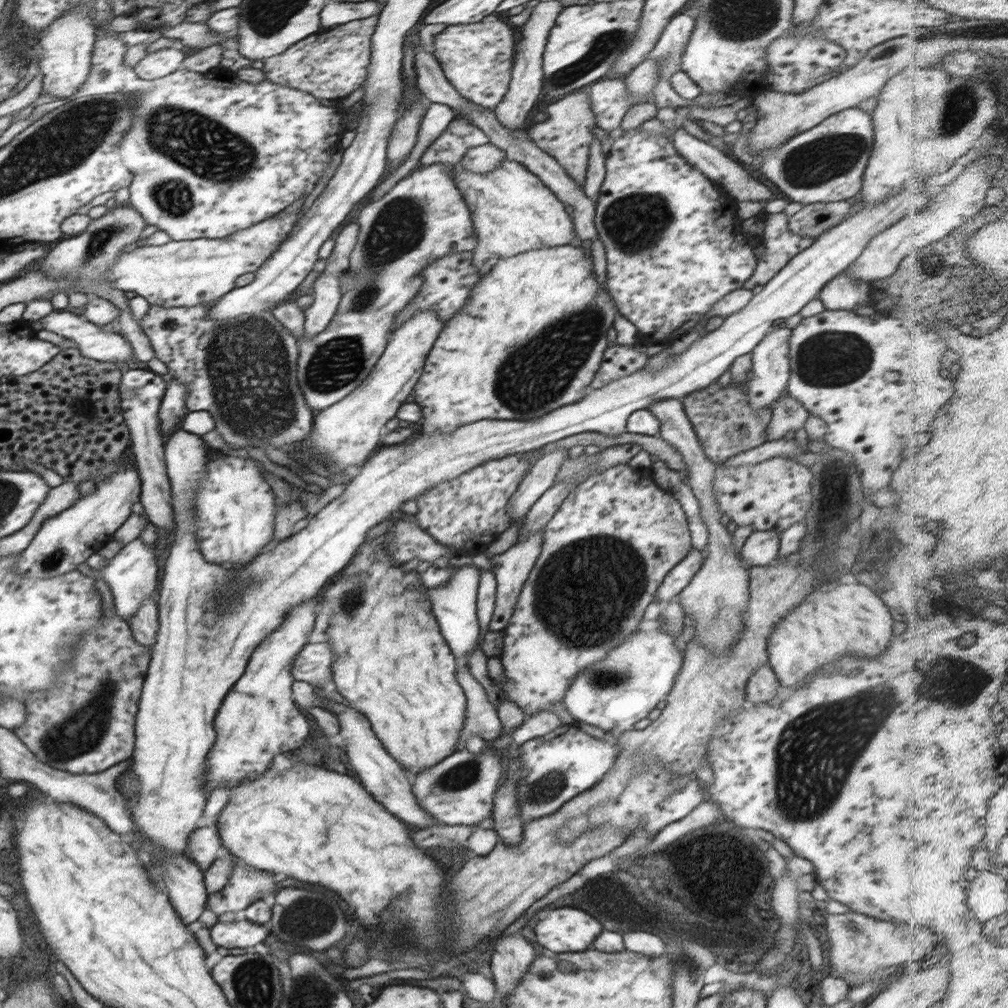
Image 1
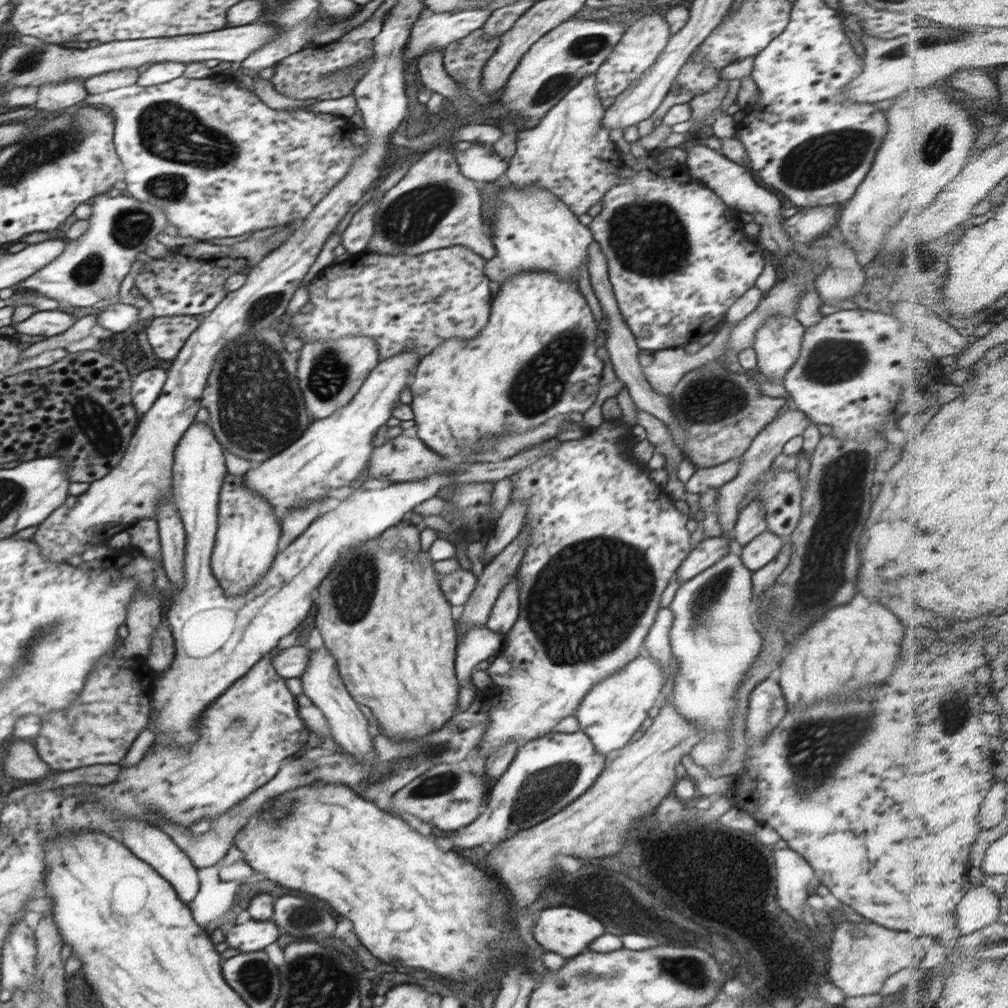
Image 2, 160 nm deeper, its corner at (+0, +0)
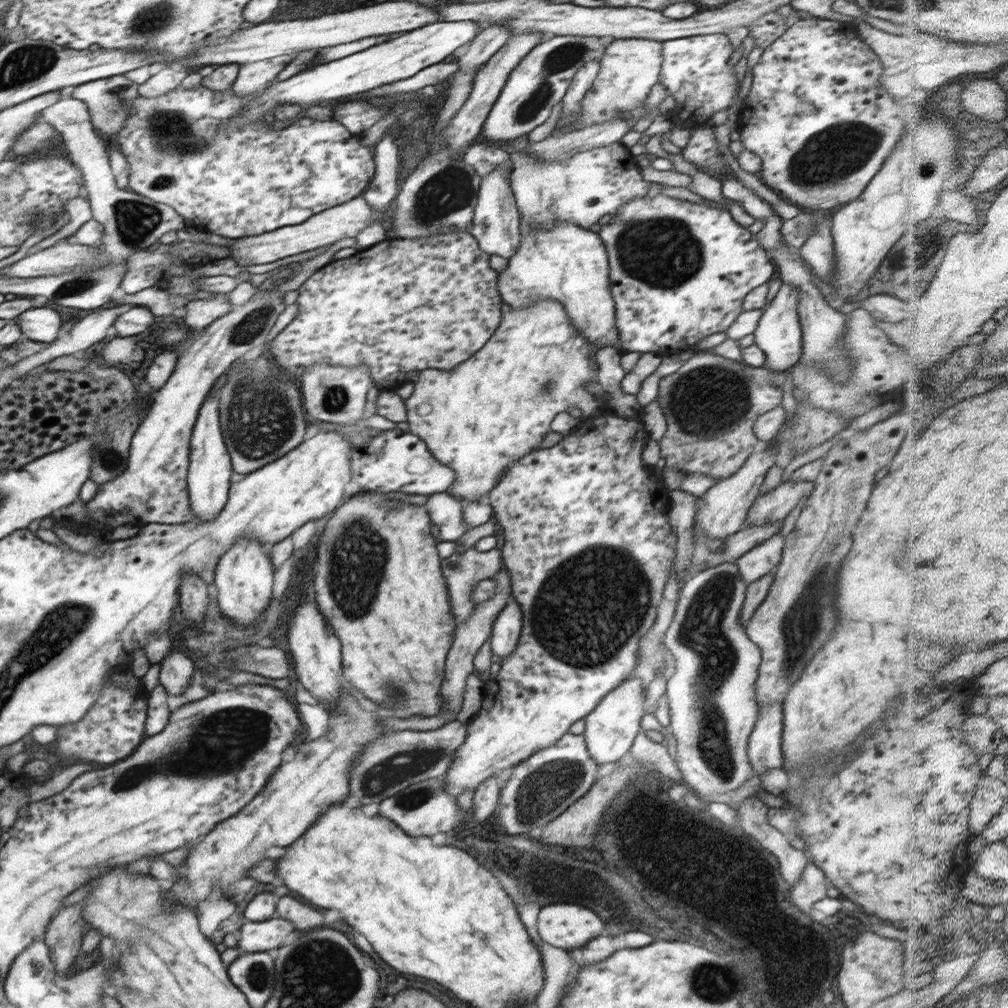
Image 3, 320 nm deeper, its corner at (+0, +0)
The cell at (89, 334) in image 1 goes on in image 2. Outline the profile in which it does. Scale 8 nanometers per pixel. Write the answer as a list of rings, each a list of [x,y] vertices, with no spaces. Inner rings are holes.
[[[57,309],[36,311],[30,318],[14,324],[14,328],[18,333],[30,334],[30,336],[51,337],[66,332],[74,321],[70,314]]]

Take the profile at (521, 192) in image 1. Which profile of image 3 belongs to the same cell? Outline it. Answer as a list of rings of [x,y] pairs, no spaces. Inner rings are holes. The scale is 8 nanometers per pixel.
[[[561,222],[552,229],[530,229],[520,224],[518,251],[508,259],[506,271],[498,279],[498,292],[503,302],[514,309],[530,307],[540,299],[558,301],[564,305],[569,322],[590,344],[597,348],[614,347],[619,342],[619,330],[615,326],[615,304],[610,292],[610,268],[608,254],[598,233],[578,227],[571,222]]]

